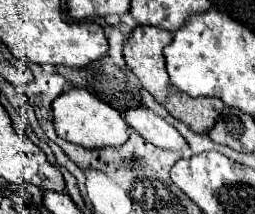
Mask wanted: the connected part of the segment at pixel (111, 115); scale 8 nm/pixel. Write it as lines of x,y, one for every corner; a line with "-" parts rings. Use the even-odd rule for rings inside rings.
72,88
70,92
60,94
52,102
52,116
54,116
56,134
62,140
68,140
82,148
98,150
98,148
108,148
108,146
122,146
130,136
130,128
118,110
110,108
108,104
100,102
96,96
80,88

